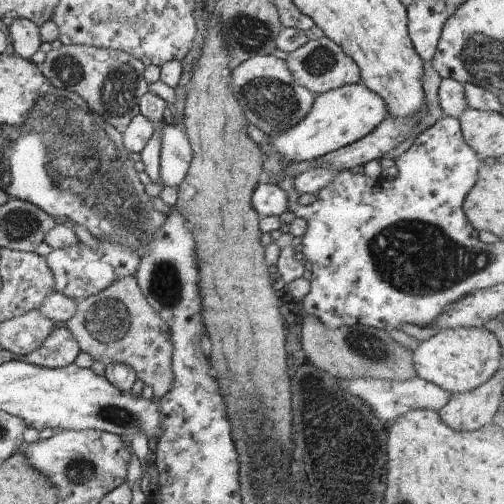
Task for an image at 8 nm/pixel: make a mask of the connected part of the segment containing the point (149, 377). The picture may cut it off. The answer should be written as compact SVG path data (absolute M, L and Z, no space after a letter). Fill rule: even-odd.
M126 276L114 281L108 288L93 294L86 299L80 300L77 305L76 314L63 324L76 338L82 352L90 354L93 360L104 362L104 364L114 364L122 362L128 364L135 372L135 376L150 386L153 390L153 399L159 399L166 394L172 384L174 384L174 374L172 372L173 344L171 341L171 330L168 324L156 314L156 310L148 304L145 294L142 294L141 286L138 286L136 276Z

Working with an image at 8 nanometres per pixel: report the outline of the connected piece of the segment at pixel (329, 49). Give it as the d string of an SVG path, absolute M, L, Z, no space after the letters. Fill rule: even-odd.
M328 37L309 40L294 52L289 53L285 62L290 74L294 76L294 82L298 86L310 90L314 95L340 88L341 86L358 84L362 80L358 64L334 40L330 40Z

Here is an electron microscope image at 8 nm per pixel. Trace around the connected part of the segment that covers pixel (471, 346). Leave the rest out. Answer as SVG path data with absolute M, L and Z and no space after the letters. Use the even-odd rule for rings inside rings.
M482 327L447 328L413 351L418 377L452 393L465 393L488 382L500 367L501 348L494 333Z

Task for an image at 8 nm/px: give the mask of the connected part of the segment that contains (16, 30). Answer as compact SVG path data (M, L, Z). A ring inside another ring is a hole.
M28 19L13 20L8 27L8 32L10 32L9 38L10 40L12 40L10 45L12 53L20 55L22 58L30 60L32 54L39 50L40 44L42 44L39 26L36 26L36 24L34 24L34 22L32 22L31 20Z

